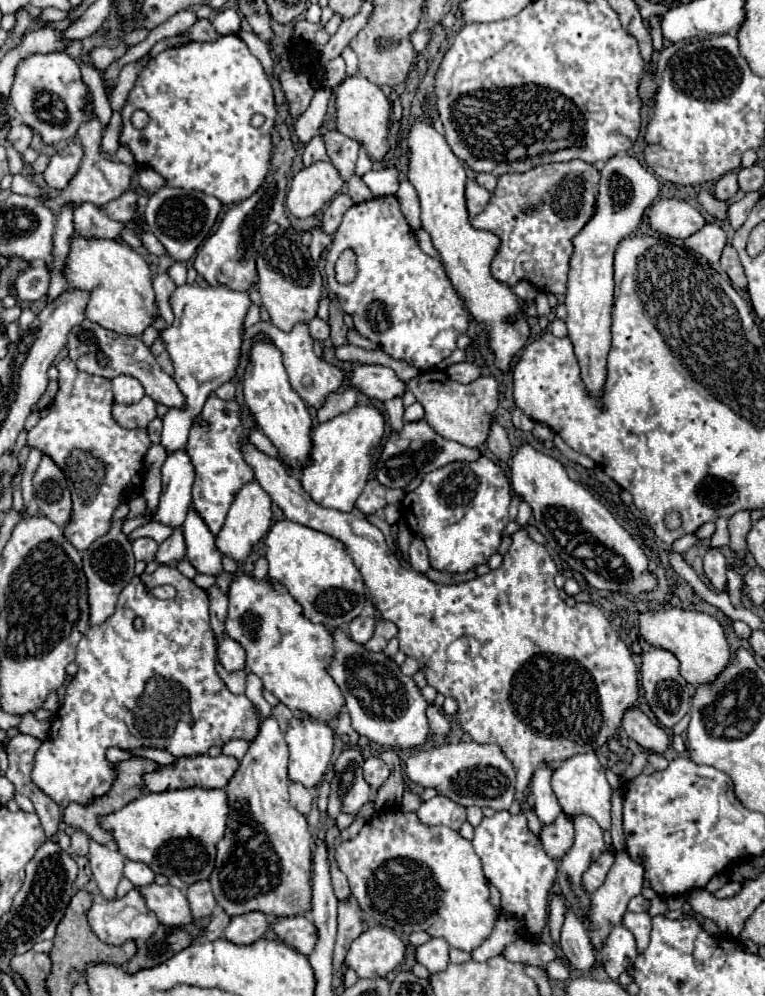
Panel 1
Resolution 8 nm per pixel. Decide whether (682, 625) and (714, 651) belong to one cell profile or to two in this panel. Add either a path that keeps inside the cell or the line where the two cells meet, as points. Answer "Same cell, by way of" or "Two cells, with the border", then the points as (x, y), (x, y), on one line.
Same cell, by way of (692, 644)

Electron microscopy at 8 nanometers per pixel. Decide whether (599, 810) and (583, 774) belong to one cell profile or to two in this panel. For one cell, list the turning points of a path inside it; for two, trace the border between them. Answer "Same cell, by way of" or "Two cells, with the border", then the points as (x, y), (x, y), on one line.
Same cell, by way of (588, 794)

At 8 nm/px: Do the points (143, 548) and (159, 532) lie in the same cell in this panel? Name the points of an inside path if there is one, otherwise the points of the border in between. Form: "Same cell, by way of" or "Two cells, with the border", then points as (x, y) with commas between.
Two cells, with the border (131, 542), (134, 542), (136, 539), (139, 539), (140, 537), (150, 537), (150, 539), (154, 539), (156, 543), (160, 544)

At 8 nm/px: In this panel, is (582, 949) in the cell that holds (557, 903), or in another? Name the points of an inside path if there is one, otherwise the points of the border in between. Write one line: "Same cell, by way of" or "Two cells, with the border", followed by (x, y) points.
Two cells, with the border (559, 948), (561, 946), (561, 932), (562, 927), (565, 923), (567, 908)

